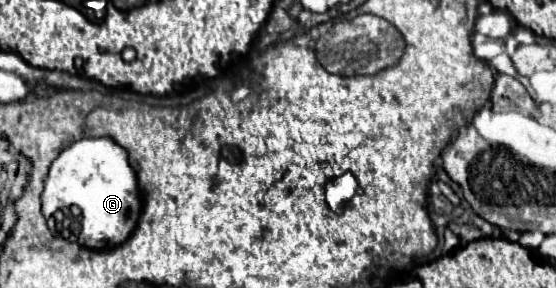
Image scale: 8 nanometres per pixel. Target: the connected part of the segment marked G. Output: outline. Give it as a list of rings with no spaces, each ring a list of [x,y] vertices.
[[[85,137],[71,143],[53,161],[41,193],[41,205],[47,219],[59,211],[59,207],[77,205],[81,209],[79,243],[87,249],[107,251],[121,245],[135,229],[143,209],[143,195],[125,149],[111,137]]]

